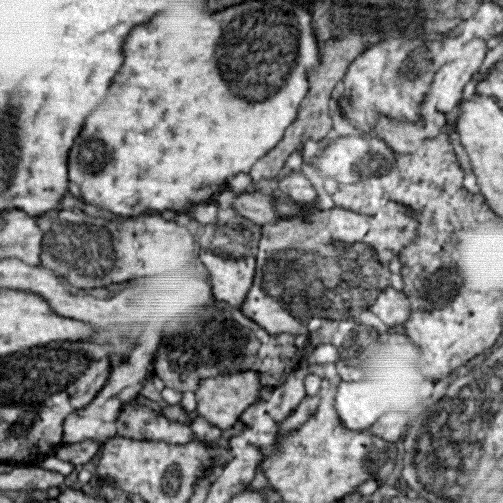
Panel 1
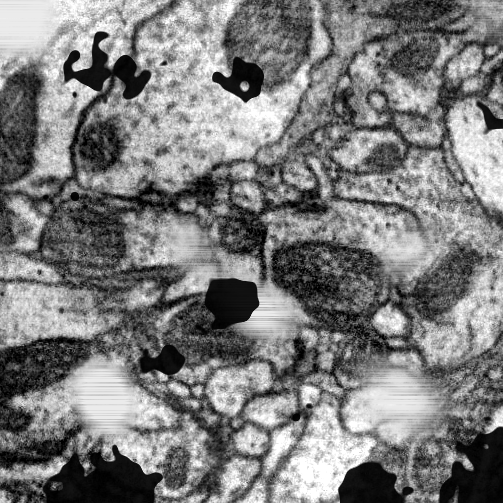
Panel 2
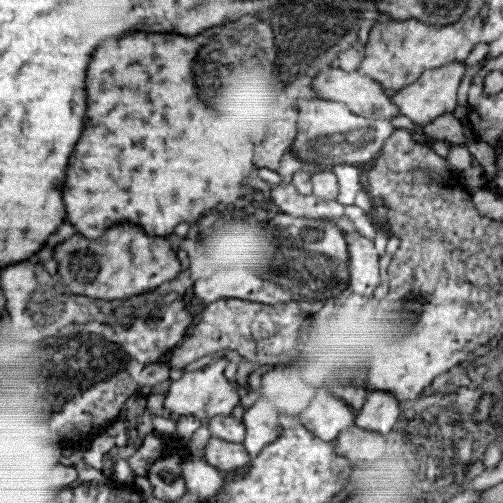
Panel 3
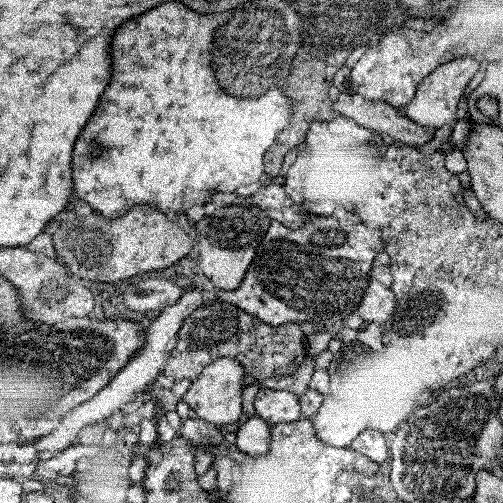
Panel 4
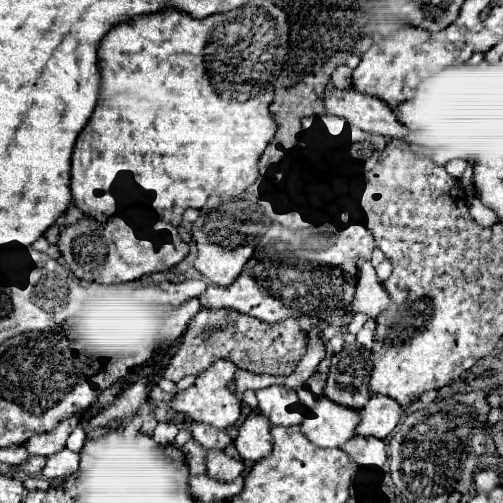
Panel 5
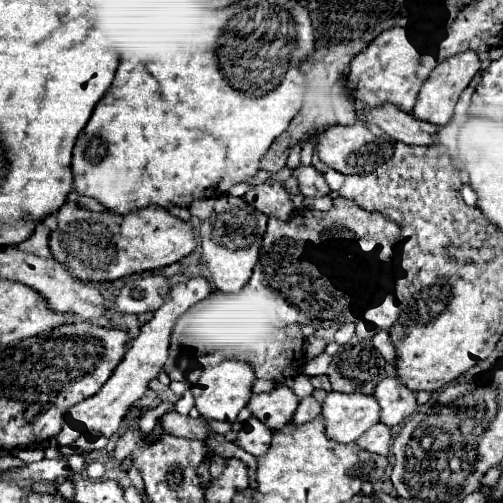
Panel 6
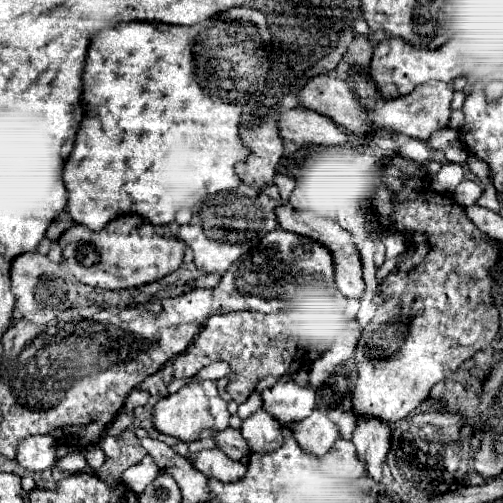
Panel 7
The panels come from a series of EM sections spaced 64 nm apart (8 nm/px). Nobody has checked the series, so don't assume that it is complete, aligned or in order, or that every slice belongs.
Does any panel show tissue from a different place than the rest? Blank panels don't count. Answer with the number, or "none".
none

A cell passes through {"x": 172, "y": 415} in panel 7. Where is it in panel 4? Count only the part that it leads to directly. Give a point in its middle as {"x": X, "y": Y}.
{"x": 217, "y": 395}

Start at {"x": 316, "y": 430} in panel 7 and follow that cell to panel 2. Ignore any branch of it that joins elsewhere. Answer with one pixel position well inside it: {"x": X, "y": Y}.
{"x": 363, "y": 411}

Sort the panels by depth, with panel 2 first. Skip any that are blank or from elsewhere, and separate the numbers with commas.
2, 1, 6, 4, 5, 3, 7

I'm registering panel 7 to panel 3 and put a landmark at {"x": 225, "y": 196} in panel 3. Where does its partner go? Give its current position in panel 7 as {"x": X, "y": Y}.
{"x": 229, "y": 183}

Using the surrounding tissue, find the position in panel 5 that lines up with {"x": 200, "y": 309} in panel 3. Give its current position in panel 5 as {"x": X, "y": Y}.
{"x": 196, "y": 322}

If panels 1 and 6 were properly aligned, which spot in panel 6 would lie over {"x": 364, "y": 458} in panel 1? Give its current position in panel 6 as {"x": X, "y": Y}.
{"x": 359, "y": 467}

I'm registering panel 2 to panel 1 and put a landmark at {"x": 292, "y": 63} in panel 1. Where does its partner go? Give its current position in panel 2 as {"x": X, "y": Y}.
{"x": 297, "y": 54}

